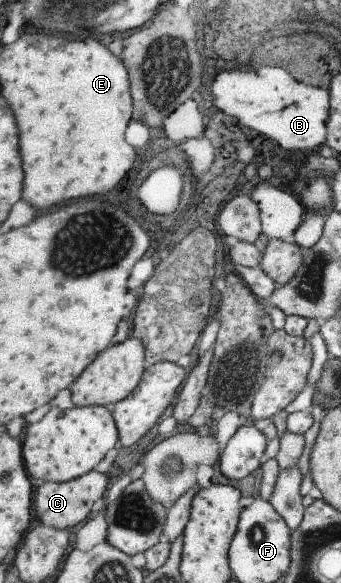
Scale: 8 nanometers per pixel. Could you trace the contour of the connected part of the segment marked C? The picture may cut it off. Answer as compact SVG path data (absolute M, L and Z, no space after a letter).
M91 471L82 477L66 483L43 483L37 491L36 511L38 521L56 529L75 528L81 522L85 522L95 506L97 500L103 499L103 496L110 495L107 490L109 479L111 476L100 473L99 471Z

